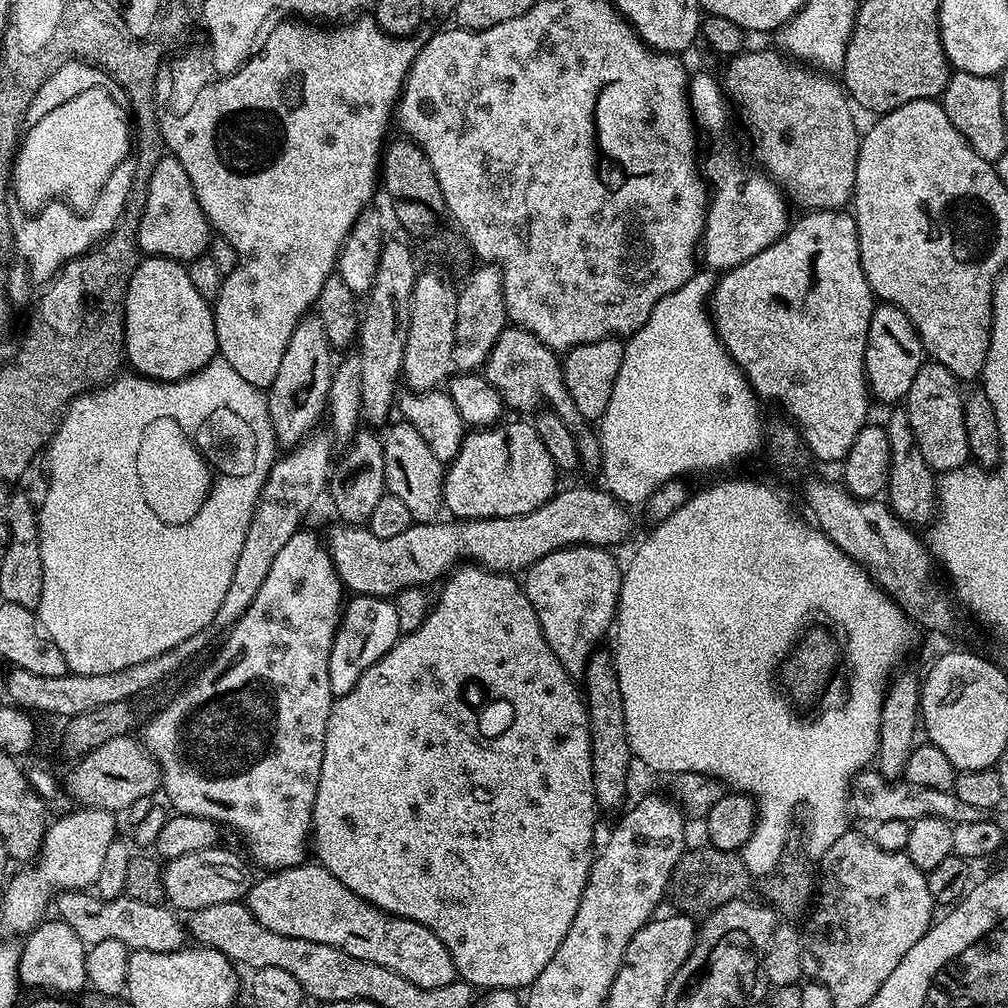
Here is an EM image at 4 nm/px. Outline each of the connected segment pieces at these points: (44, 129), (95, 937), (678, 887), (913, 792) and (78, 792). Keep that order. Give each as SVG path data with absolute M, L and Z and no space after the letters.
M95 87L86 90L69 102L64 102L57 109L46 114L38 123L29 125L16 151L15 162L12 164L13 192L17 204L22 210L35 213L49 201L64 201L76 213L87 213L104 186L110 172L124 161L132 150L132 132L127 111L121 104L114 102L107 88Z
M69 890L55 897L54 912L59 920L70 926L70 930L74 930L74 934L78 934L78 938L82 938L86 946L114 938L130 950L145 948L151 952L175 952L186 944L185 925L181 921L179 924L177 913L163 903L138 902L125 895L102 900L88 890Z
M703 846L685 851L672 872L670 896L676 899L681 913L696 914L699 908L711 910L731 900L739 900L745 895L750 881L750 870L736 852L718 850L711 846Z
M865 770L857 774L852 781L850 789L850 808L864 820L872 820L876 824L888 822L891 819L904 819L909 822L918 818L933 816L942 818L955 826L962 822L978 822L985 819L986 812L983 808L969 806L956 796L955 791L943 792L942 790L926 790L926 786L914 786L907 782L893 782L887 780L876 770Z
M135 735L110 738L94 750L79 757L66 780L66 792L73 796L77 805L86 808L104 808L113 814L123 813L132 802L143 796L151 797L152 791L161 787L160 768Z

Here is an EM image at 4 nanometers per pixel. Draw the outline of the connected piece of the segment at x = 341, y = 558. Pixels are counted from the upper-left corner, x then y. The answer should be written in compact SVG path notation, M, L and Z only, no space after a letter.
M603 487L568 488L565 492L564 489L557 491L556 495L551 496L545 504L538 506L538 510L530 510L530 514L485 520L447 518L448 520L441 519L431 524L413 522L406 530L402 530L402 534L394 538L374 538L374 534L366 526L336 522L328 532L328 540L326 536L326 547L334 562L334 570L338 574L340 583L349 593L392 598L403 588L428 586L431 580L439 581L461 562L471 562L487 568L489 572L516 574L521 570L527 570L531 564L546 558L546 554L559 548L568 548L574 544L597 546L620 544L632 532L632 516L628 512L631 511Z

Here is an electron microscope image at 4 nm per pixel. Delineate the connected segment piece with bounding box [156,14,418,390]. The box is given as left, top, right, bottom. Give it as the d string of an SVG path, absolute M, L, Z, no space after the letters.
M368 14L339 26L329 27L332 28L329 32L324 29L327 27L317 26L312 22L301 22L296 18L281 20L284 21L274 25L272 33L265 38L264 49L257 56L249 55L243 61L245 64L237 72L230 73L225 80L224 77L218 78L212 85L193 91L191 87L187 88L193 83L192 69L188 68L184 71L184 76L179 76L175 71L171 73L172 85L169 88L164 78L157 79L156 82L156 121L160 124L160 137L164 139L165 149L171 156L178 158L178 162L182 162L182 170L186 170L186 178L190 178L190 186L194 188L198 206L202 206L215 235L225 239L236 251L234 270L223 277L220 293L214 301L218 354L226 362L230 362L230 366L234 366L234 370L238 370L239 376L246 378L250 386L261 390L267 390L274 382L278 365L282 362L282 354L286 354L290 334L294 334L294 326L298 326L300 319L315 305L322 290L322 282L326 282L326 278L333 275L346 234L354 226L358 214L362 214L365 208L373 203L372 195L375 194L376 188L378 192L378 173L382 149L386 144L384 135L388 132L388 118L390 120L393 117L404 80L408 77L408 71L418 51L415 39L386 34Z

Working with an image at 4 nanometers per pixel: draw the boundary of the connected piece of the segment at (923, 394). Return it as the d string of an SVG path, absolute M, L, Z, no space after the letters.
M926 362L918 374L914 374L914 383L906 397L906 411L918 450L922 450L922 458L926 458L928 467L936 474L963 468L970 460L964 425L964 396L960 388L961 381L950 374L946 366Z

